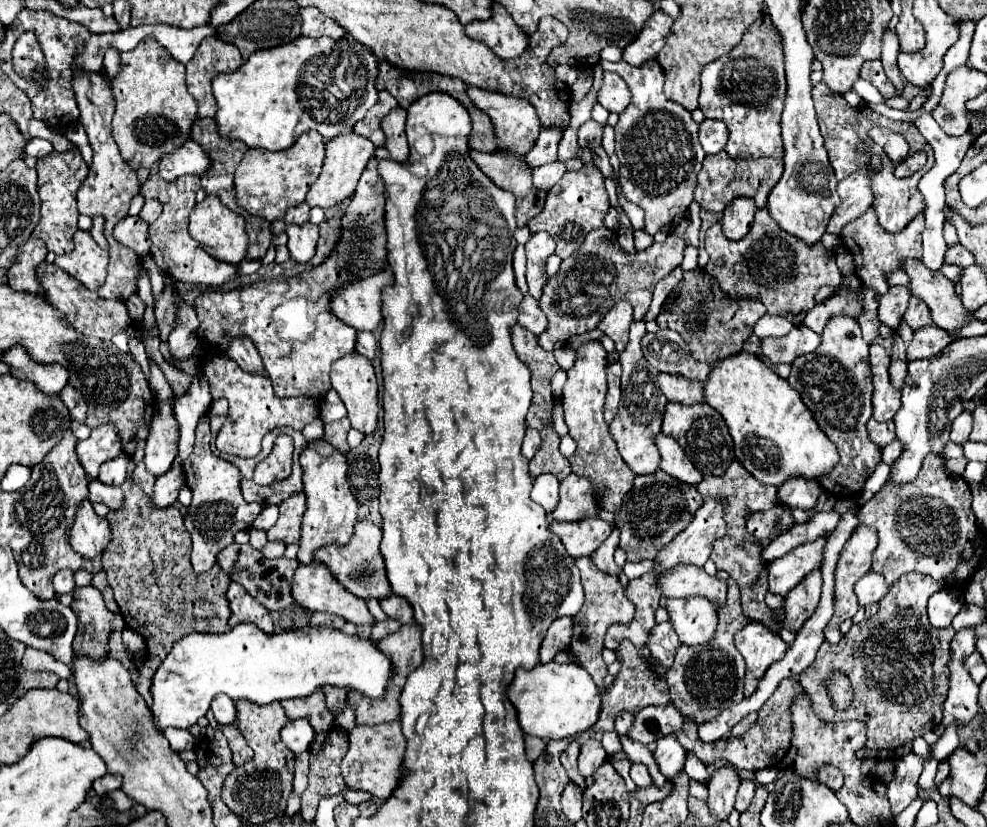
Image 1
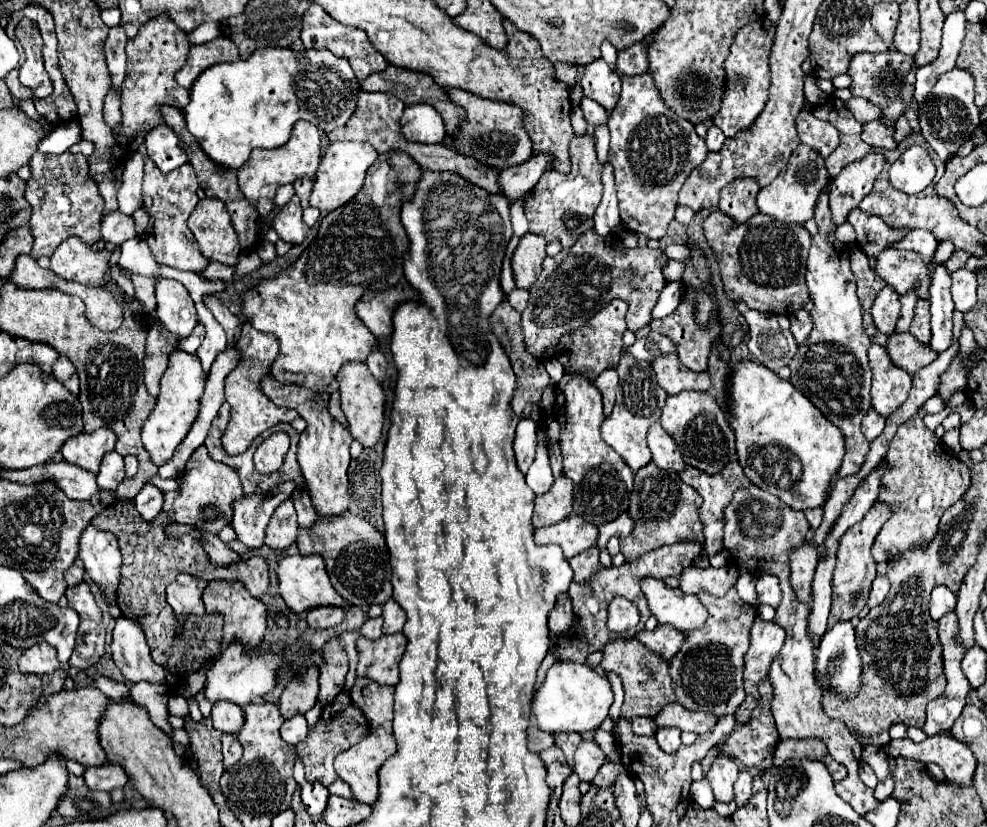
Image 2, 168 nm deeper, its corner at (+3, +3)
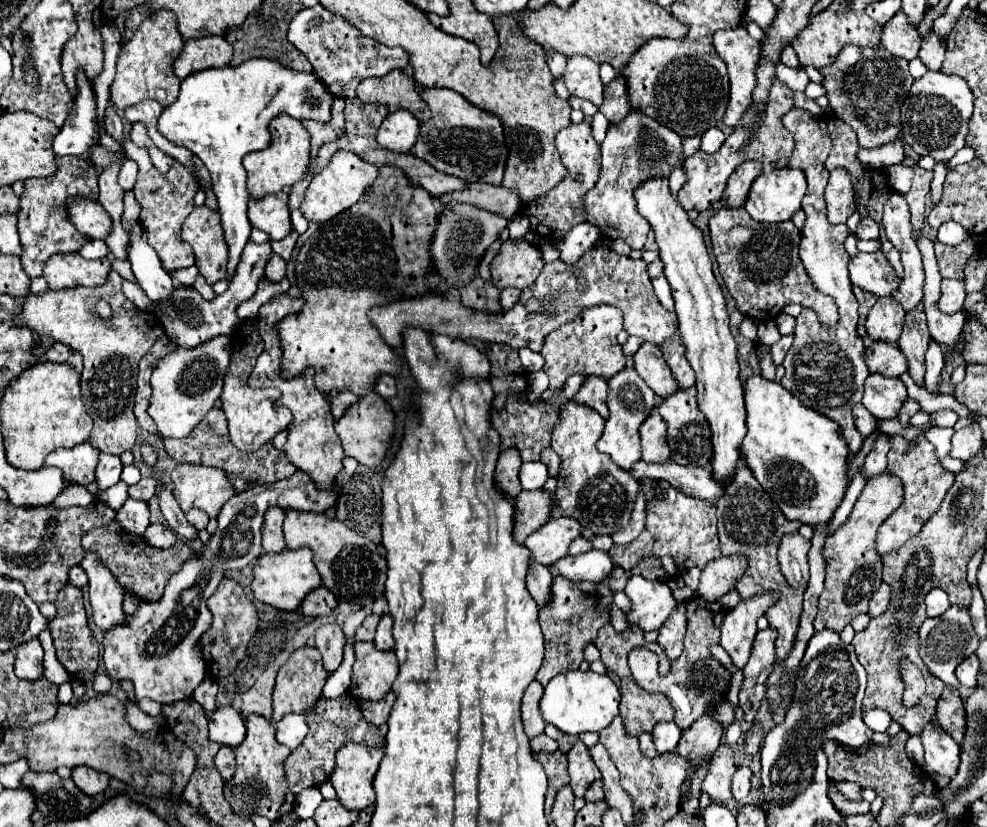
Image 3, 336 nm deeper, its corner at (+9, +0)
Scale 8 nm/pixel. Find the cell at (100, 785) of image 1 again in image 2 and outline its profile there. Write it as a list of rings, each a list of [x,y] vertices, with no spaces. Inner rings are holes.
[[[103,764],[95,768],[87,768],[83,780],[91,790],[113,792],[127,784],[127,774],[119,764]]]

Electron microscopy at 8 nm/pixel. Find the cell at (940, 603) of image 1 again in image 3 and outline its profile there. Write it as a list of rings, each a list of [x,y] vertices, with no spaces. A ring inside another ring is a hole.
[[[933,589],[925,597],[925,605],[927,605],[927,617],[939,617],[951,603],[943,589]]]

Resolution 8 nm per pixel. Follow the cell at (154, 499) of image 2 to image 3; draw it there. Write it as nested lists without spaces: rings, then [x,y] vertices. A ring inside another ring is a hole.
[[[127,499],[115,517],[117,525],[133,535],[143,535],[149,525],[149,507],[145,501]]]

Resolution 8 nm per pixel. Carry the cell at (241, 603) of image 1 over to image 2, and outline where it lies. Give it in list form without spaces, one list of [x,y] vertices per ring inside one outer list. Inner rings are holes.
[[[225,580],[209,582],[205,588],[205,594],[203,594],[203,602],[205,602],[207,612],[219,612],[225,618],[221,646],[229,644],[233,638],[241,640],[247,648],[255,648],[257,644],[263,642],[263,634],[265,634],[265,626],[267,626],[267,608],[259,598],[251,596],[243,584],[225,582]]]

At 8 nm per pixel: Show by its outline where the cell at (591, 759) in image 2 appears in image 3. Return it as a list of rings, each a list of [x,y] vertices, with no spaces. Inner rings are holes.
[[[577,741],[571,747],[571,751],[567,753],[567,759],[569,759],[569,777],[571,777],[569,785],[575,797],[583,797],[589,785],[601,777],[597,771],[597,765],[589,757],[589,749],[585,747],[583,741]]]

